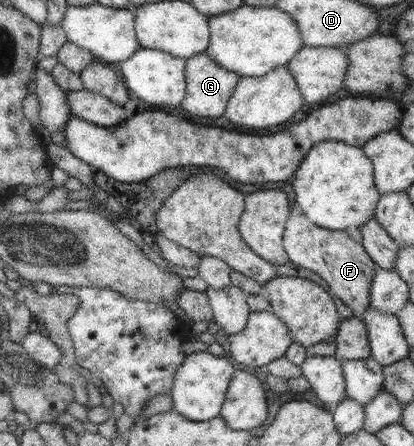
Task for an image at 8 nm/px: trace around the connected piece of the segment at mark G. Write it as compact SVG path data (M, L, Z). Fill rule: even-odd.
M206 52L194 55L186 60L185 77L187 81L187 95L181 107L193 117L217 117L223 119L227 102L237 87L240 75L229 69L217 65Z

